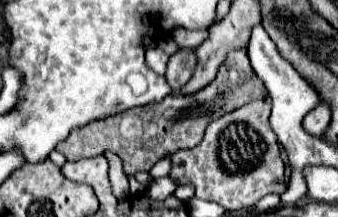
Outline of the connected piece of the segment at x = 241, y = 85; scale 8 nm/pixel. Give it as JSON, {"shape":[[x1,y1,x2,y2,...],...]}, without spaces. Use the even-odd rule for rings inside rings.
{"shape":[[237,48,227,54,227,60,221,64,217,72,217,78,203,90,195,94,169,94,169,98,163,98,157,104,131,108,113,118,91,122,89,126,83,126,83,130,73,130,73,134,65,142,61,142,61,146,57,146,57,152,61,152,67,160,81,160,81,158,93,158,97,154,105,154,109,150,123,160,123,172,127,176,135,172,147,172,161,158,177,150,197,146,203,140,205,128,213,120,255,100,269,100,269,92,255,74,255,70,251,68,247,48]]}

